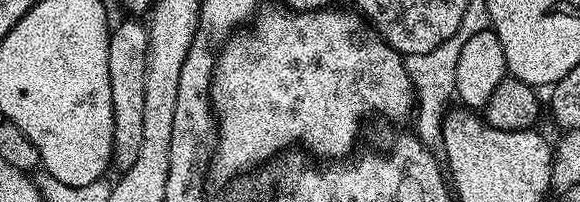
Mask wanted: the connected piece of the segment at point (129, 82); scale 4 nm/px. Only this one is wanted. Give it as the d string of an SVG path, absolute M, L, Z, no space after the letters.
M127 19L111 29L109 39L109 91L113 111L113 143L111 160L116 170L122 171L137 163L141 148L145 112L145 67L149 51L147 25L139 19Z

